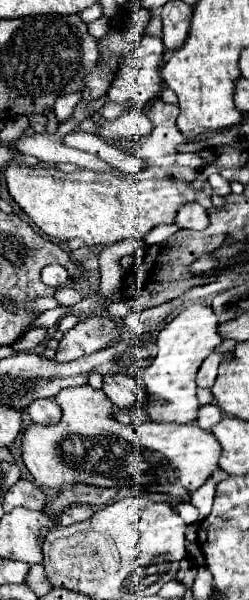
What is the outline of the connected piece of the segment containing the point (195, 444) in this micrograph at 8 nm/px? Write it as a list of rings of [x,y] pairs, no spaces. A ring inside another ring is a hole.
[[[89,384],[65,388],[55,396],[63,418],[55,426],[27,424],[21,436],[21,458],[35,484],[63,490],[71,484],[97,488],[131,486],[143,492],[165,492],[171,496],[193,494],[219,468],[219,442],[211,432],[195,424],[121,424],[115,418],[117,406]]]

